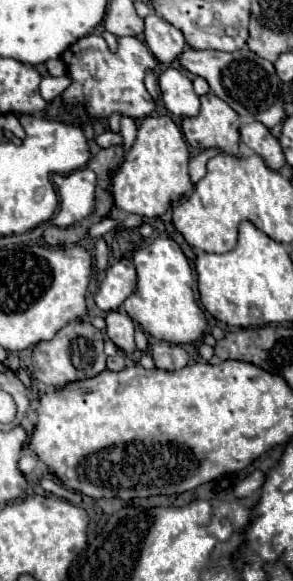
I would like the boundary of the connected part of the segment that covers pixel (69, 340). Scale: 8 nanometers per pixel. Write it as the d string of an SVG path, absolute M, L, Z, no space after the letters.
M73 320L65 328L61 328L53 336L53 340L39 342L33 348L33 376L51 388L63 388L69 382L93 378L103 370L105 370L103 334L89 322Z

